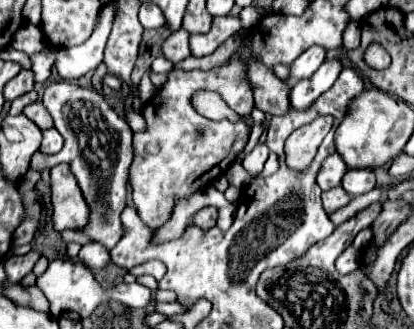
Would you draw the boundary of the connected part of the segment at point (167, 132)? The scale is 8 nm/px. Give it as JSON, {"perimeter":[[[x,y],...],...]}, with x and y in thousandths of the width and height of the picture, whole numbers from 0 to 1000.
{"perimeter":[[[577,170],[505,219],[418,213],[408,225],[403,255],[345,328],[355,395],[321,407],[321,492],[312,517],[312,553],[321,571],[326,638],[360,693],[394,687],[413,657],[423,602],[457,596],[471,578],[486,578],[495,547],[514,547],[524,529],[539,529],[539,517],[548,517],[553,498],[572,480],[568,468],[577,468],[597,438],[601,395],[587,365],[500,365],[466,328],[461,292],[481,274],[524,280],[548,310],[548,322],[582,353],[601,347],[611,328],[601,322],[611,316],[606,261],[592,243],[592,201],[582,195]]]}

